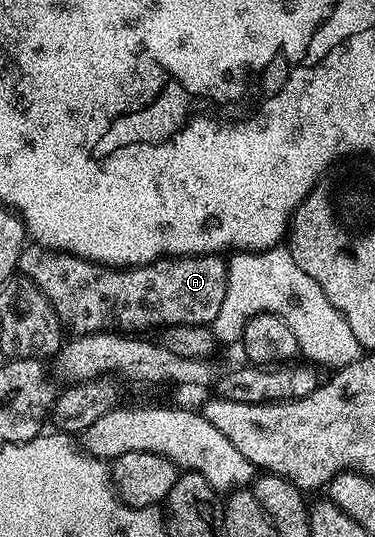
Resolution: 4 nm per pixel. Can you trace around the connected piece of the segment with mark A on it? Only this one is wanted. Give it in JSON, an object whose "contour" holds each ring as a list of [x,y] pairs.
{"contour":[[[25,244],[20,252],[19,276],[30,279],[46,295],[54,315],[58,315],[61,326],[69,334],[81,337],[87,333],[119,331],[125,335],[144,335],[147,329],[163,331],[169,325],[207,325],[222,311],[222,299],[226,299],[228,263],[220,255],[197,255],[195,257],[161,257],[149,265],[113,267],[87,261],[74,253],[59,253],[44,245]]]}

